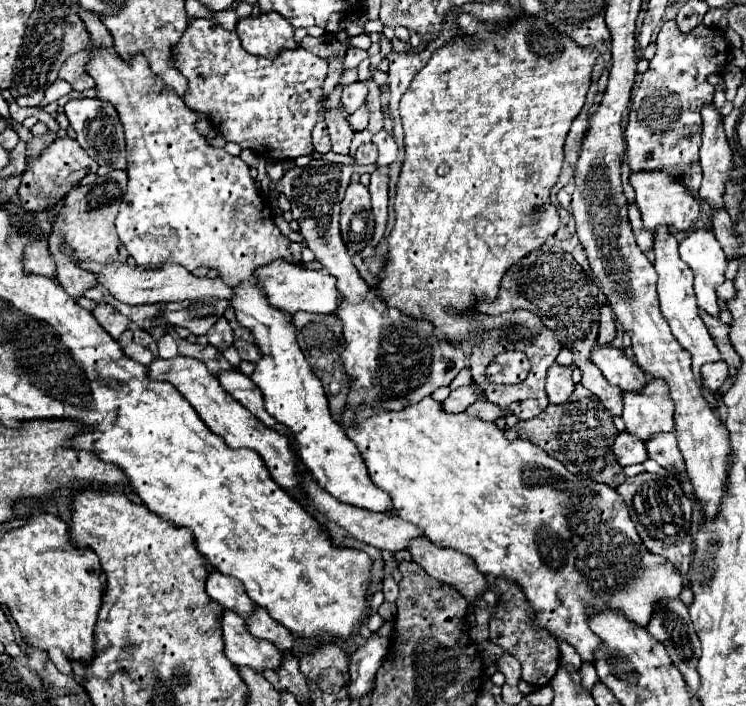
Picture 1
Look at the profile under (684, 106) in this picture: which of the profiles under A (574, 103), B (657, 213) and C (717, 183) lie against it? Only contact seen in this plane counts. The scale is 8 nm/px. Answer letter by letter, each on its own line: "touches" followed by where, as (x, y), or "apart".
A: apart
B: touches (656, 171)
C: touches (701, 128)

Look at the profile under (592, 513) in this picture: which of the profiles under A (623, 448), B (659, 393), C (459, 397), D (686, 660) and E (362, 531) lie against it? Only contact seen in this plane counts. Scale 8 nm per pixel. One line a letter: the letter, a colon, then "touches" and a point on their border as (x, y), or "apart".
A: apart
B: apart
C: touches (451, 412)
D: touches (657, 606)
E: touches (412, 523)

